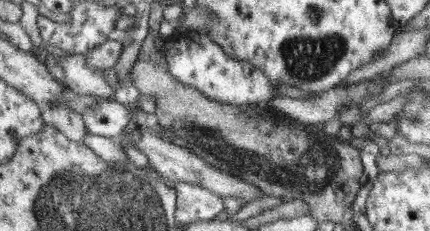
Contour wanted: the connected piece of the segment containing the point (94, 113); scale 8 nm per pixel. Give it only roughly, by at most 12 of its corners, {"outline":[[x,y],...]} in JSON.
{"outline":[[111,97],[82,113],[88,134],[116,139],[135,109]]}

